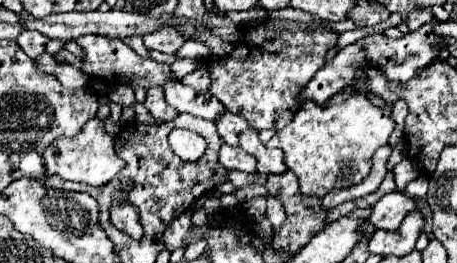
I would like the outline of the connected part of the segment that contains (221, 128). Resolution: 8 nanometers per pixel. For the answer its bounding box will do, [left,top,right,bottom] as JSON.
[216,111,248,145]

